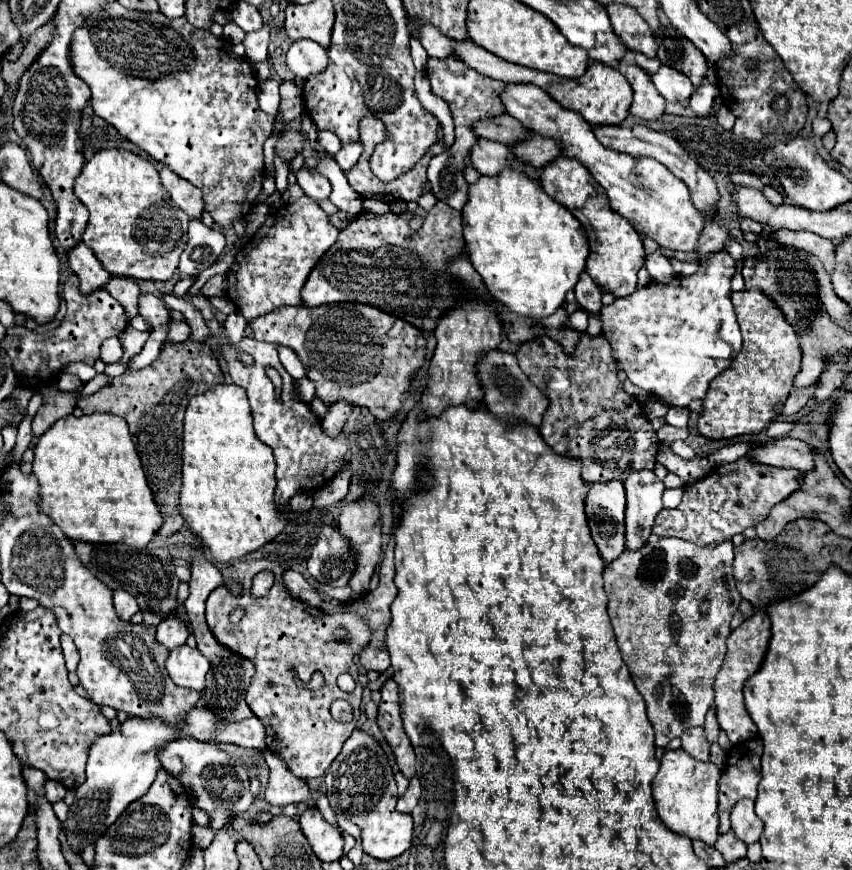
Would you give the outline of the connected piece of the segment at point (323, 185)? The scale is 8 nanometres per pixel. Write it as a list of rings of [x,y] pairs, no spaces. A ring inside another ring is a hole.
[[[301,166],[297,172],[295,172],[295,176],[297,176],[297,184],[301,186],[301,190],[309,196],[309,198],[313,198],[313,200],[325,200],[325,198],[329,198],[329,194],[331,194],[331,184],[329,184],[329,180],[327,178],[323,178],[323,174],[317,170],[317,168],[307,168],[307,166]]]

